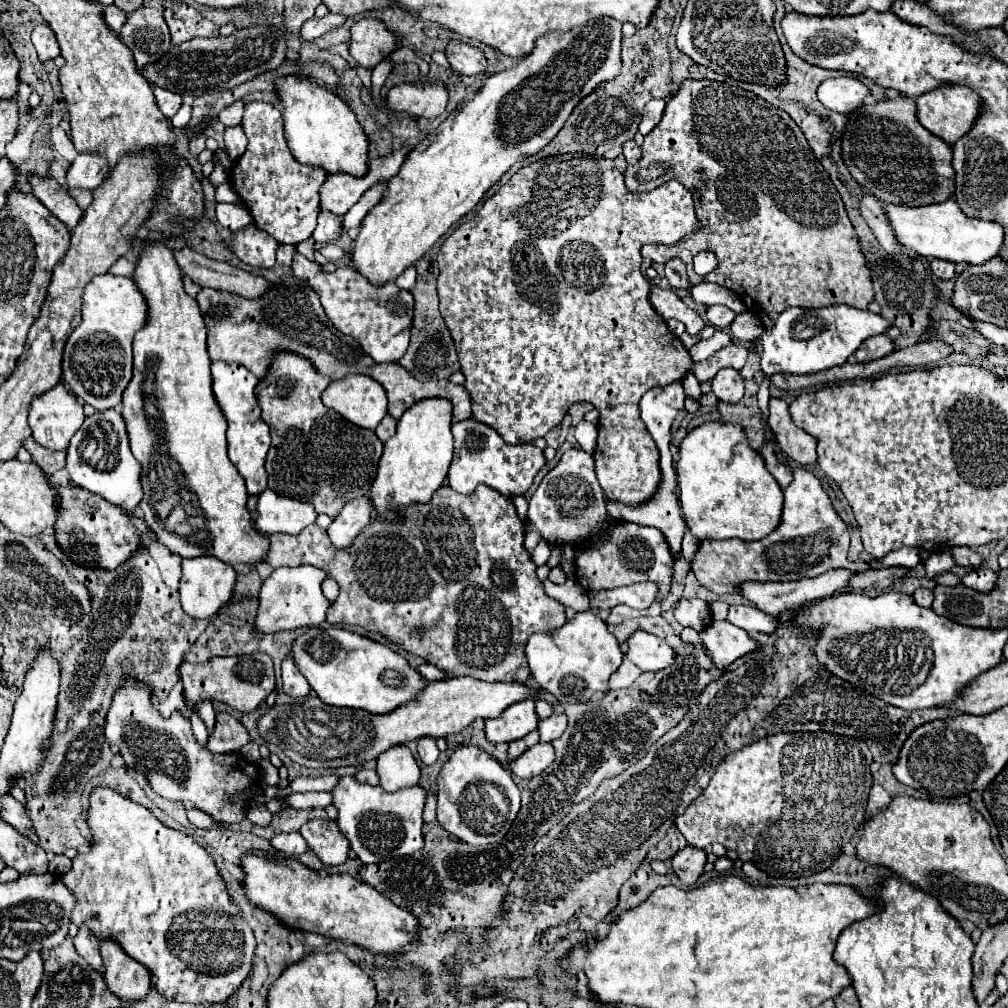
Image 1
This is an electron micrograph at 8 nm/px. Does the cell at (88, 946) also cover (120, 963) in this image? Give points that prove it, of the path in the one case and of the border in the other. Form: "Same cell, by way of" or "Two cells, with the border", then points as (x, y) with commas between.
Two cells, with the border (100, 941), (100, 953), (104, 962), (104, 970), (102, 972)

